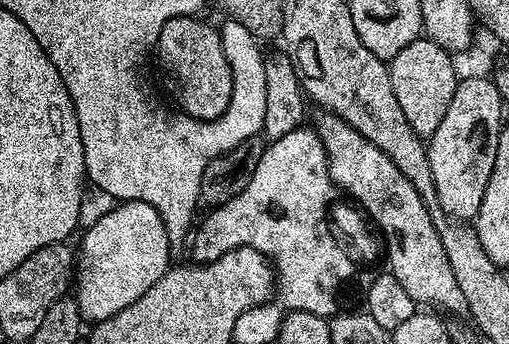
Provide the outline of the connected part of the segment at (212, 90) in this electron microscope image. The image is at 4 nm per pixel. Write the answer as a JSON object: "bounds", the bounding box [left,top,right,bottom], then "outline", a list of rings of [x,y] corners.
{"bounds":[156,17,232,123],"outline":[[[176,17],[160,29],[156,59],[157,55],[166,87],[183,115],[210,123],[226,112],[228,101],[232,101],[232,69],[228,57],[224,57],[224,45],[217,26],[209,27],[202,17]]]}

